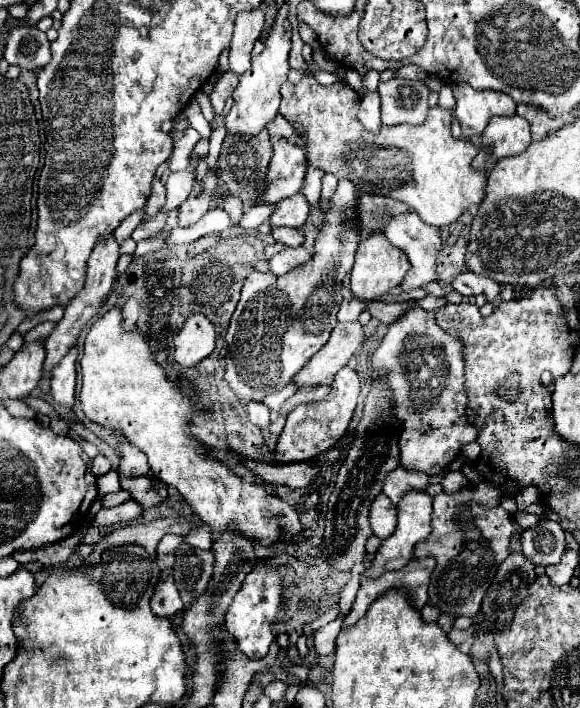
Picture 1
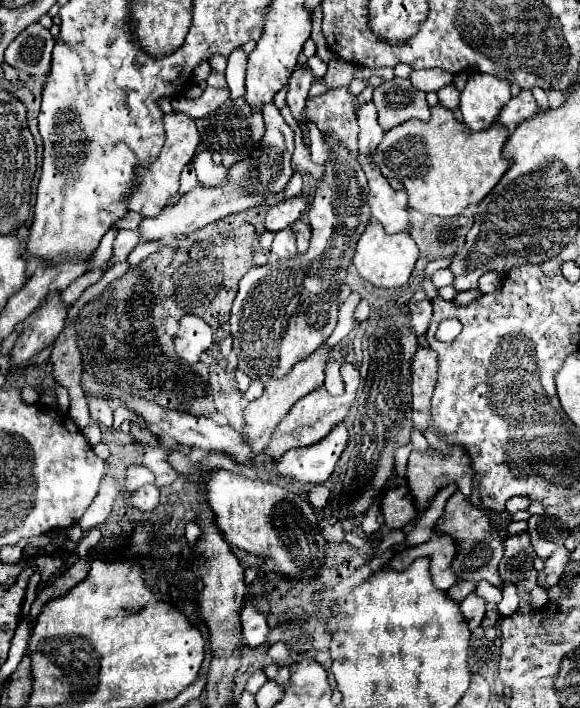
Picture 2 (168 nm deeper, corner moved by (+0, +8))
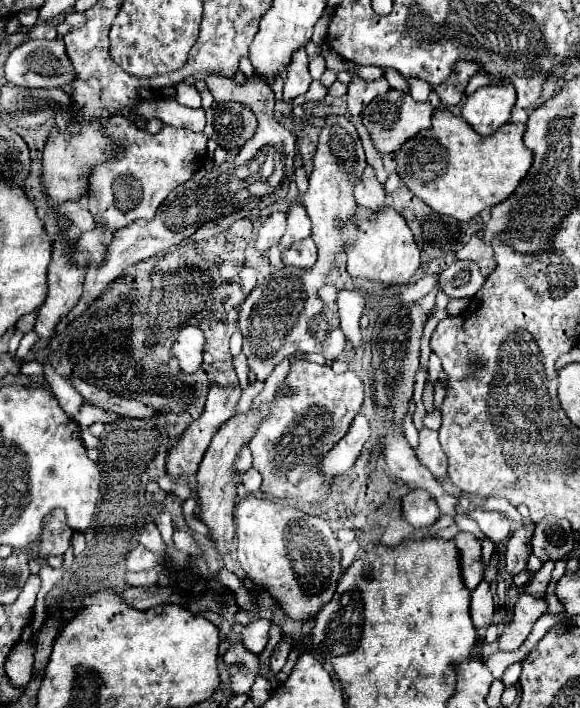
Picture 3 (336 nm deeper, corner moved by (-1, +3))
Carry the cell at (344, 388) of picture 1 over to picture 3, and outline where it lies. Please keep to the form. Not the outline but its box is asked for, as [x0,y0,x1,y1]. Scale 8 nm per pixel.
[250,360,364,504]

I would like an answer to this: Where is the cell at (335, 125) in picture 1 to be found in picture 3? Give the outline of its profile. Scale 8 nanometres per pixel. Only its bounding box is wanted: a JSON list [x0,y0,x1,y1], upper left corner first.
[392,108,532,220]

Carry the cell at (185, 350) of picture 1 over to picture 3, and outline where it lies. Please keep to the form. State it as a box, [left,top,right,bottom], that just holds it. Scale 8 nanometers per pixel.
[172,326,206,372]

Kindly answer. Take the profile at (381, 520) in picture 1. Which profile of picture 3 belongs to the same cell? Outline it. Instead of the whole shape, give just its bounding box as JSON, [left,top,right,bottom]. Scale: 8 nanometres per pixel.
[402,490,440,528]

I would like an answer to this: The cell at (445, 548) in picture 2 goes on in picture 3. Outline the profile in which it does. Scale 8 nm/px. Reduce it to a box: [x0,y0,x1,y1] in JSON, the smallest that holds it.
[454,532,482,590]

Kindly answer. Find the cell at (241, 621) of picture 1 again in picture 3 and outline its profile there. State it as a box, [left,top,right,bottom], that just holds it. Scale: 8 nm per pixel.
[242,620,272,654]

